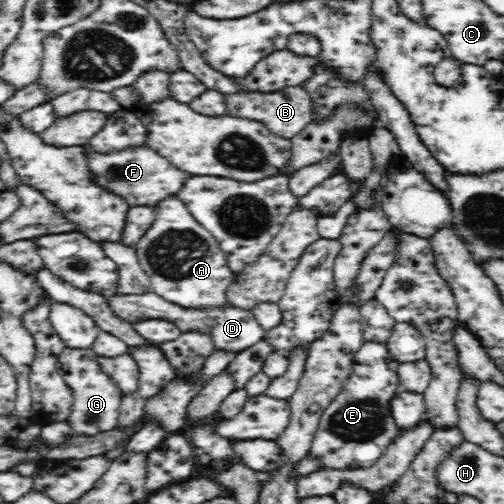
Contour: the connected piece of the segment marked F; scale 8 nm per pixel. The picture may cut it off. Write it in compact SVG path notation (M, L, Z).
M89 144L84 145L88 152L88 171L94 181L108 192L121 196L131 207L155 206L169 196L176 195L183 187L184 181L192 175L168 163L168 160L154 152L150 147L128 147L110 154L94 151Z

